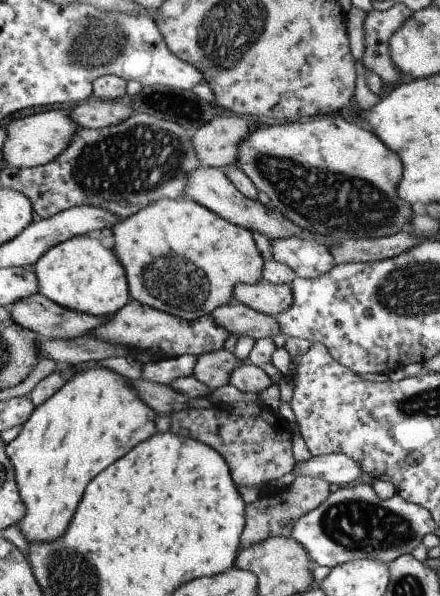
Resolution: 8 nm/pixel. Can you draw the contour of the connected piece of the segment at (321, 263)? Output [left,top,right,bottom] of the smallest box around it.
[271,237,338,279]

